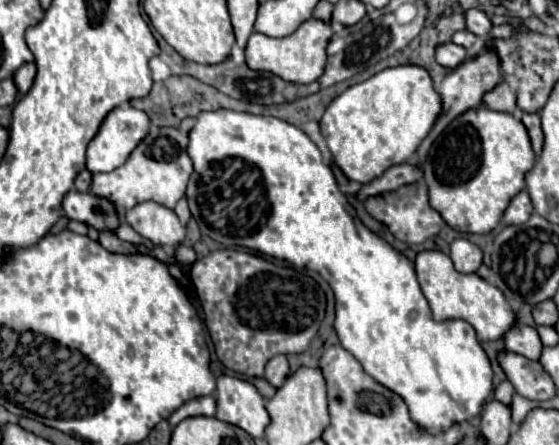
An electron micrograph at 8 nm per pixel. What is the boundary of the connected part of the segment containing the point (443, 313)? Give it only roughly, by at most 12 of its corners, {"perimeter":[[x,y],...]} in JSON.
{"perimeter":[[420,251],[418,283],[436,321],[464,319],[478,339],[516,323],[502,291]]}

